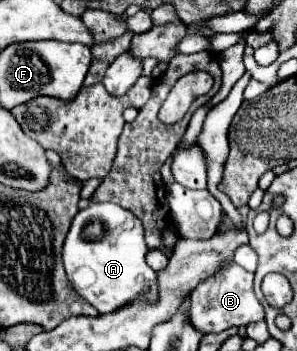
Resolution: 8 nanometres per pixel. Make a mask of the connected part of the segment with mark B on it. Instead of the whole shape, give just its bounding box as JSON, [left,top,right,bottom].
[189,264,265,334]

